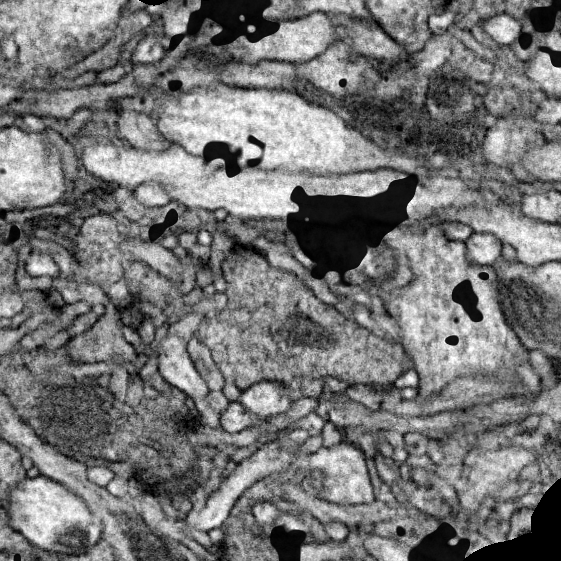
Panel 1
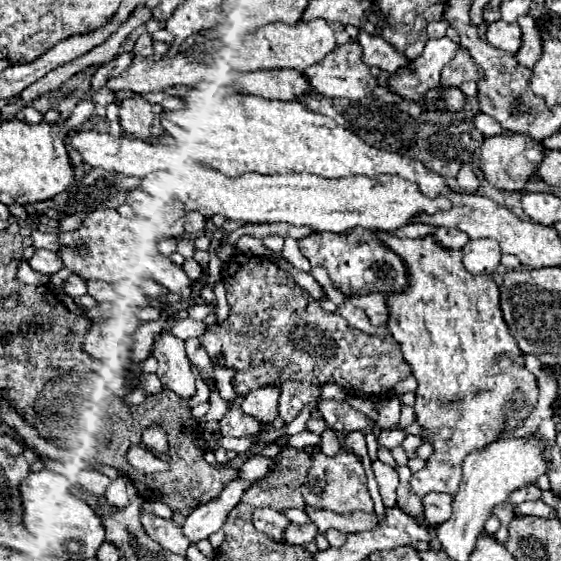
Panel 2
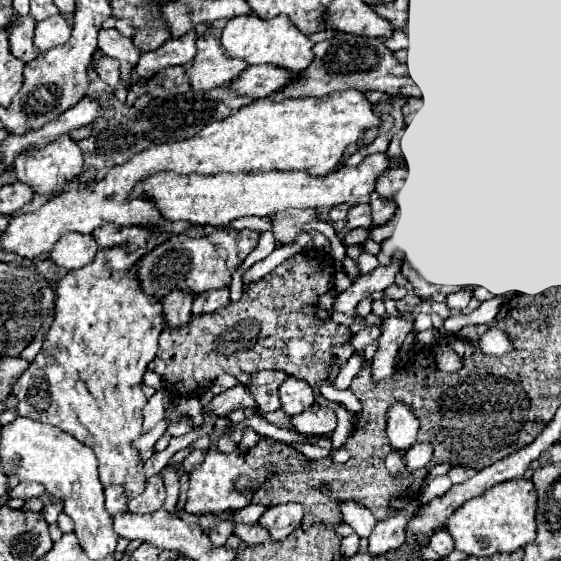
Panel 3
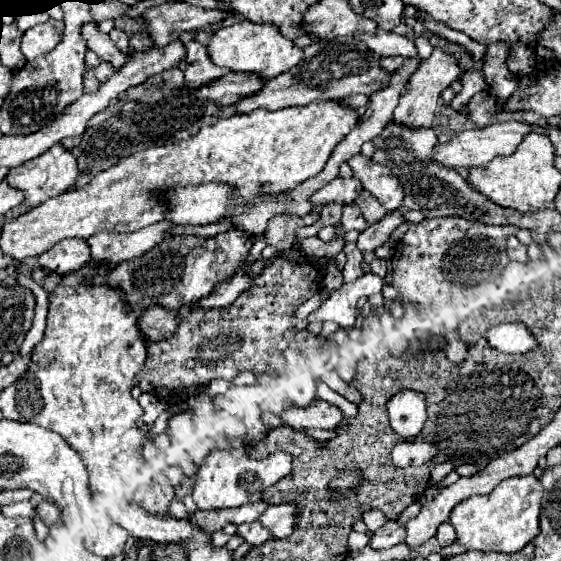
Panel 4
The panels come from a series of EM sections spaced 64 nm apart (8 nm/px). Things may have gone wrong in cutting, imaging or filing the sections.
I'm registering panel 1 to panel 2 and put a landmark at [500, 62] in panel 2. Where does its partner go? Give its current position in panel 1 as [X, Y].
[502, 56]

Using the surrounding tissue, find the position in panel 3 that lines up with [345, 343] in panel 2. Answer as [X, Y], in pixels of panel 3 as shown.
[213, 337]

